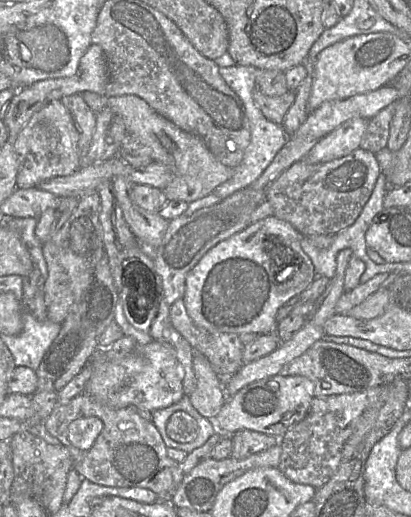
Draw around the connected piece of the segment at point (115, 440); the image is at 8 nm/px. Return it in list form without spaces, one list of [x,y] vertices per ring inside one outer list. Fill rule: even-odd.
[[[83,392],[65,404],[57,403],[44,424],[49,434],[68,449],[72,467],[92,483],[140,487],[150,489],[158,496],[165,495],[173,484],[174,471],[179,463],[168,457],[167,447],[155,425],[138,415],[134,407],[111,407]],[[86,417],[99,418],[103,429],[91,448],[81,450],[69,442],[68,426],[74,420]]]

